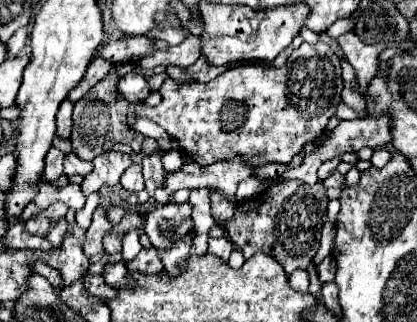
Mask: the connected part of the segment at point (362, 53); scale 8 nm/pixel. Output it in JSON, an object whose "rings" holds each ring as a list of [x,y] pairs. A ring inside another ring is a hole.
{"rings":[[[353,31],[341,35],[337,39],[337,43],[343,49],[343,55],[347,57],[347,61],[353,65],[355,77],[357,77],[357,83],[359,83],[359,89],[361,89],[361,95],[365,97],[369,81],[373,81],[373,77],[379,71],[379,67],[377,67],[379,65],[379,53],[385,47],[389,47],[389,43],[381,41],[375,43],[375,45],[367,45]]]}

